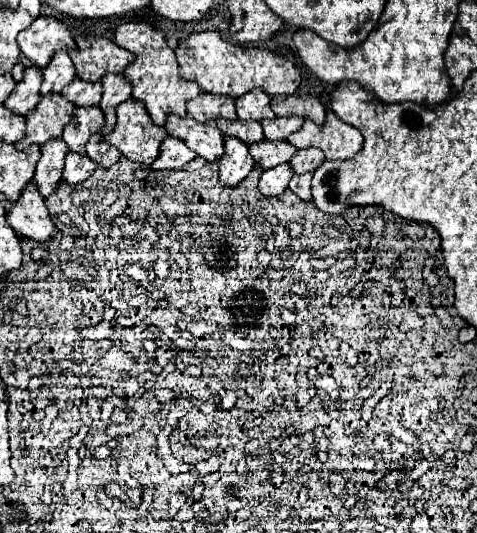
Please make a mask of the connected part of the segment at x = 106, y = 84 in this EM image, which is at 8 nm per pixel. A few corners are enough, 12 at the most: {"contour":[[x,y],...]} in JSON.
{"contour":[[123,73],[103,75],[103,109],[107,123],[115,127],[117,105],[131,97],[131,83]]}

